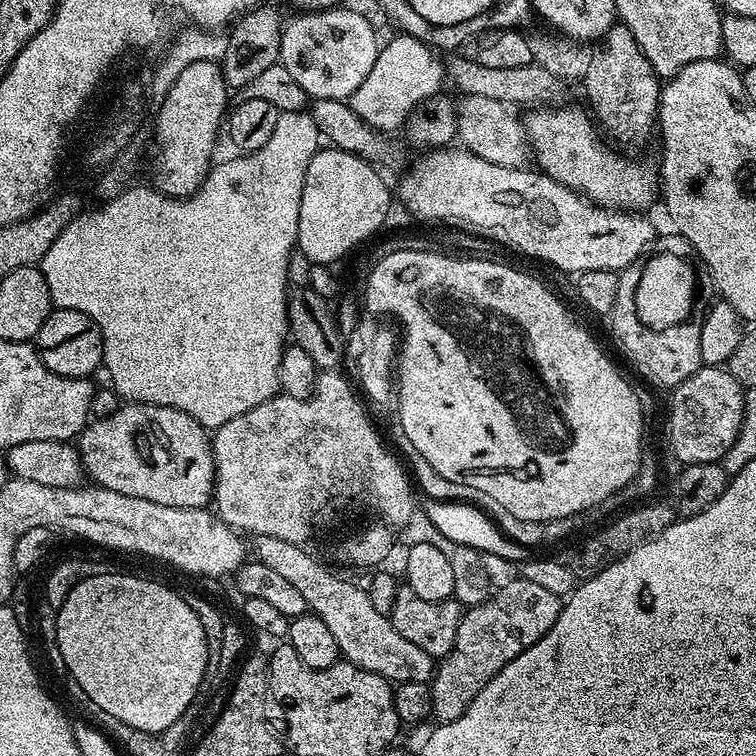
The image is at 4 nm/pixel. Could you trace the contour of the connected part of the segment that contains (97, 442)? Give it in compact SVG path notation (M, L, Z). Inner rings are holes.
M121 403L110 418L93 419L89 423L78 437L78 447L87 479L93 485L109 488L130 498L146 498L146 502L158 502L158 506L208 508L213 503L216 467L210 432L182 410L153 404Z

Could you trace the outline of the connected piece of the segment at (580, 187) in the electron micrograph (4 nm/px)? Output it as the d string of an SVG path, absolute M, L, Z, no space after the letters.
M536 106L528 117L523 117L524 135L531 155L536 155L539 171L603 208L644 210L655 196L657 199L658 176L653 169L651 172L642 161L631 160L631 155L609 146L585 109L584 113L580 108L562 107Z

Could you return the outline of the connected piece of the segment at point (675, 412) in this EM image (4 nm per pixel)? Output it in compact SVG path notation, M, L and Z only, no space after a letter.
M701 366L675 388L668 408L668 444L681 465L723 461L744 421L745 391L724 366Z

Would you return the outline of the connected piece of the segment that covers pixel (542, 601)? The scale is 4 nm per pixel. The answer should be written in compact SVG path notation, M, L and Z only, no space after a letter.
M515 579L510 581L493 600L488 600L485 604L476 604L469 612L467 609L461 615L458 622L458 634L454 637L454 646L450 654L446 654L435 665L430 681L432 716L437 721L453 720L461 716L466 706L470 706L470 702L478 698L478 690L482 690L482 686L486 686L486 682L490 682L490 678L494 678L494 674L498 674L498 670L506 666L506 662L514 662L514 658L518 658L522 650L534 646L534 642L538 642L538 638L542 638L546 630L554 626L562 607L561 597L550 594L550 590L545 590L543 586L538 586L529 580Z

